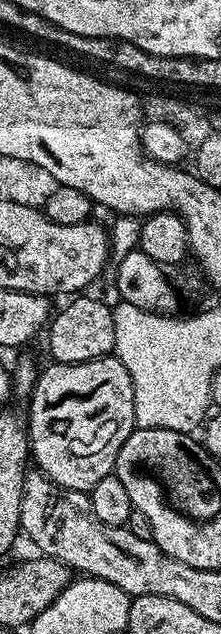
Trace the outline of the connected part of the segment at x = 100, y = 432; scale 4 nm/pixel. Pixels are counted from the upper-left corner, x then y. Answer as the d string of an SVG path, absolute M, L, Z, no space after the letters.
M115 356L96 358L79 364L53 362L37 376L37 384L27 399L27 429L32 461L36 469L47 475L66 492L88 492L103 476L114 473L119 448L135 428L133 381Z

